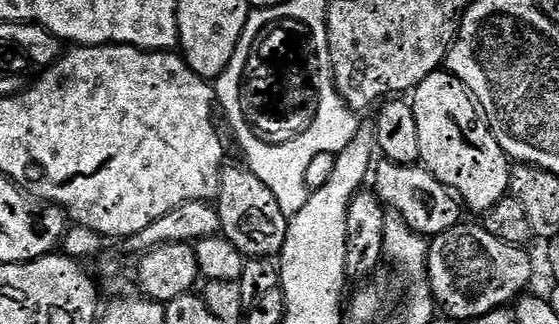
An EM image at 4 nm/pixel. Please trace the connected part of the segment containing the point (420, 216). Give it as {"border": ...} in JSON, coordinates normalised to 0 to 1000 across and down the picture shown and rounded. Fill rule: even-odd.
{"border":[[[678,497],[665,525],[665,583],[685,636],[716,654],[723,691],[748,722],[760,728],[792,722],[828,682],[826,614],[810,586],[787,568],[787,556],[780,556],[780,543],[773,543],[773,531],[766,531],[753,506],[717,512],[707,500]]]}

